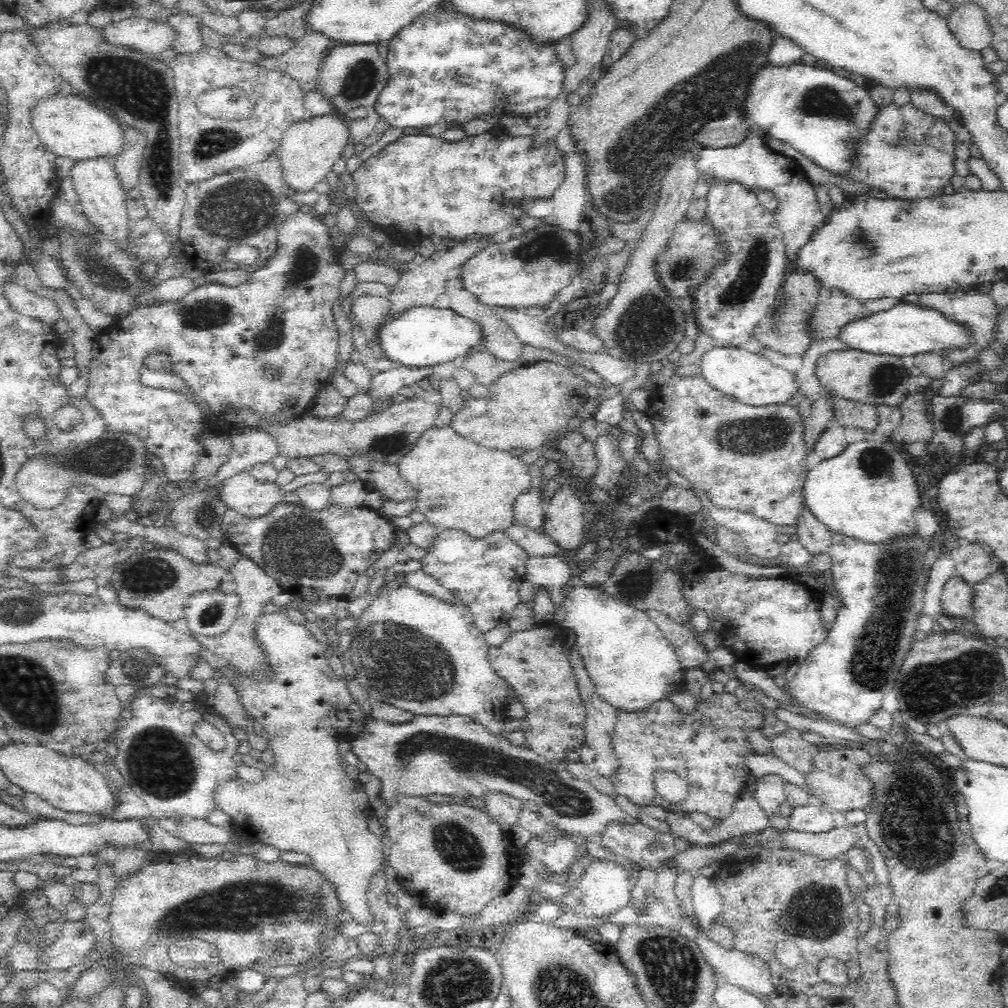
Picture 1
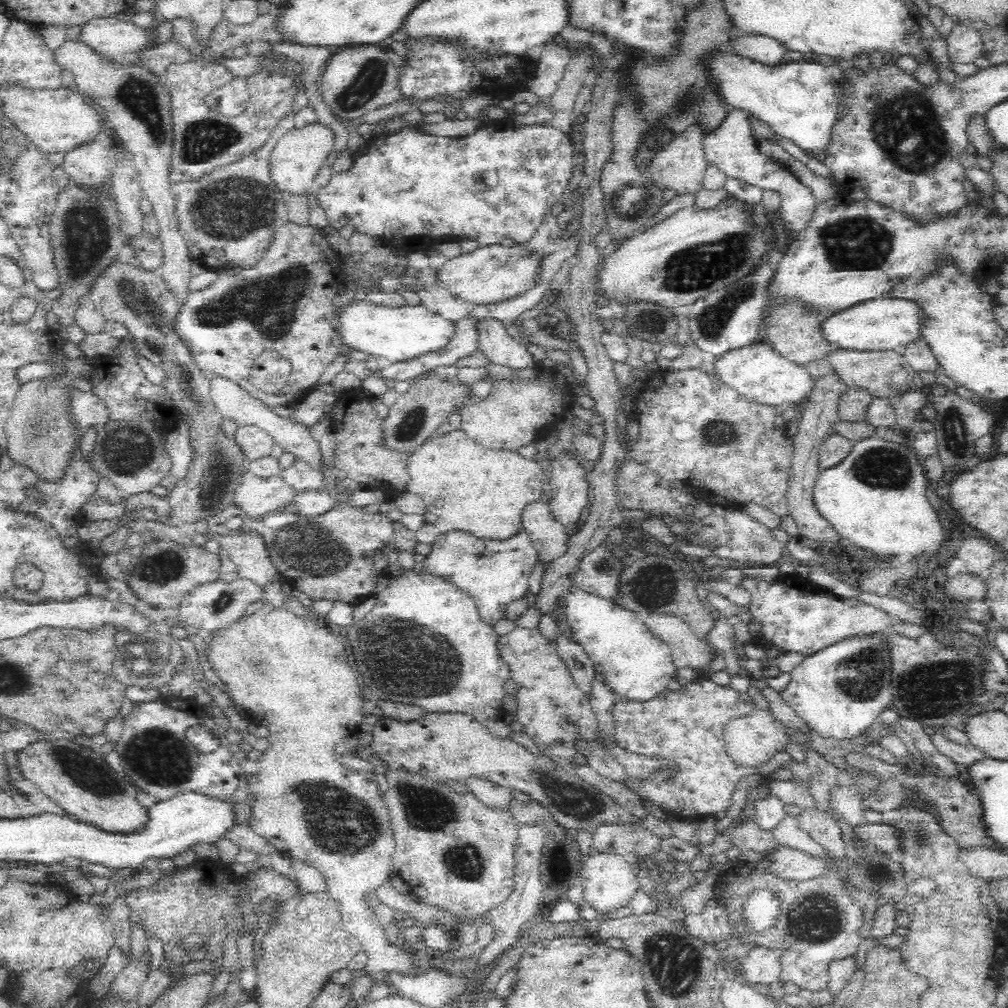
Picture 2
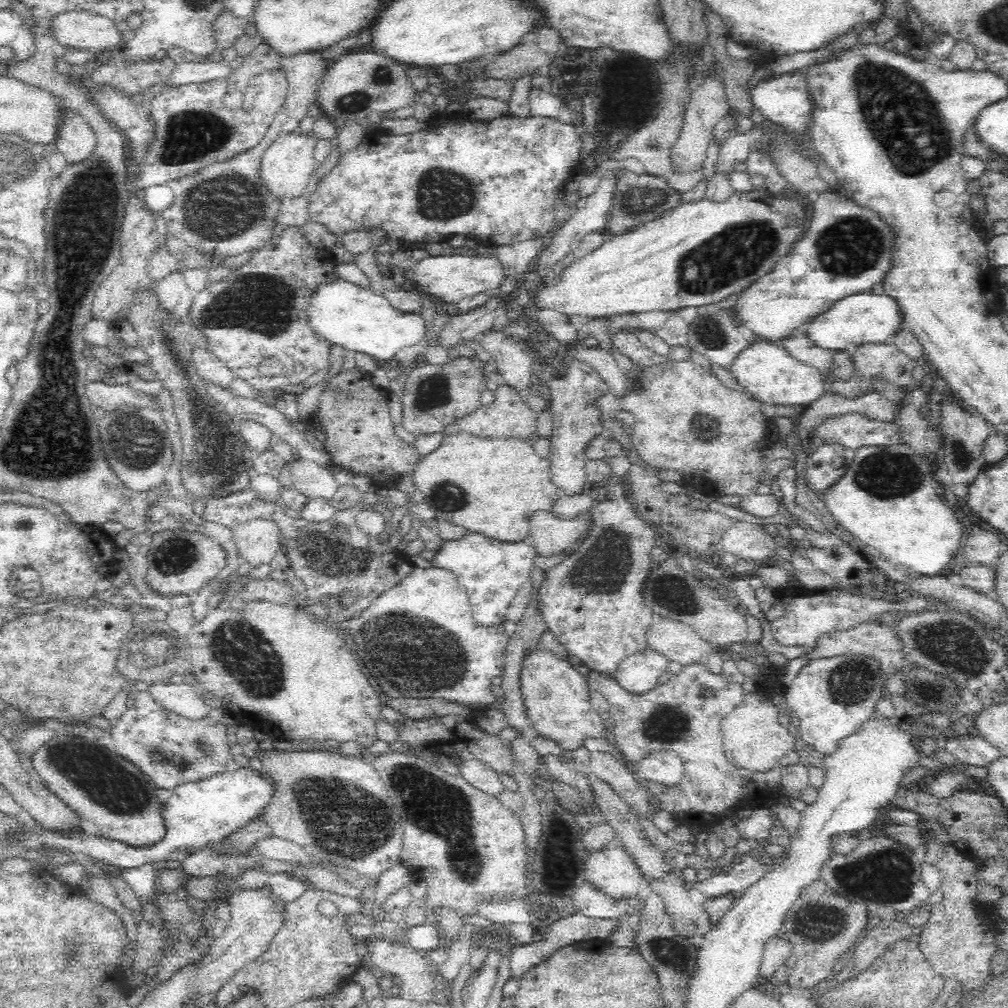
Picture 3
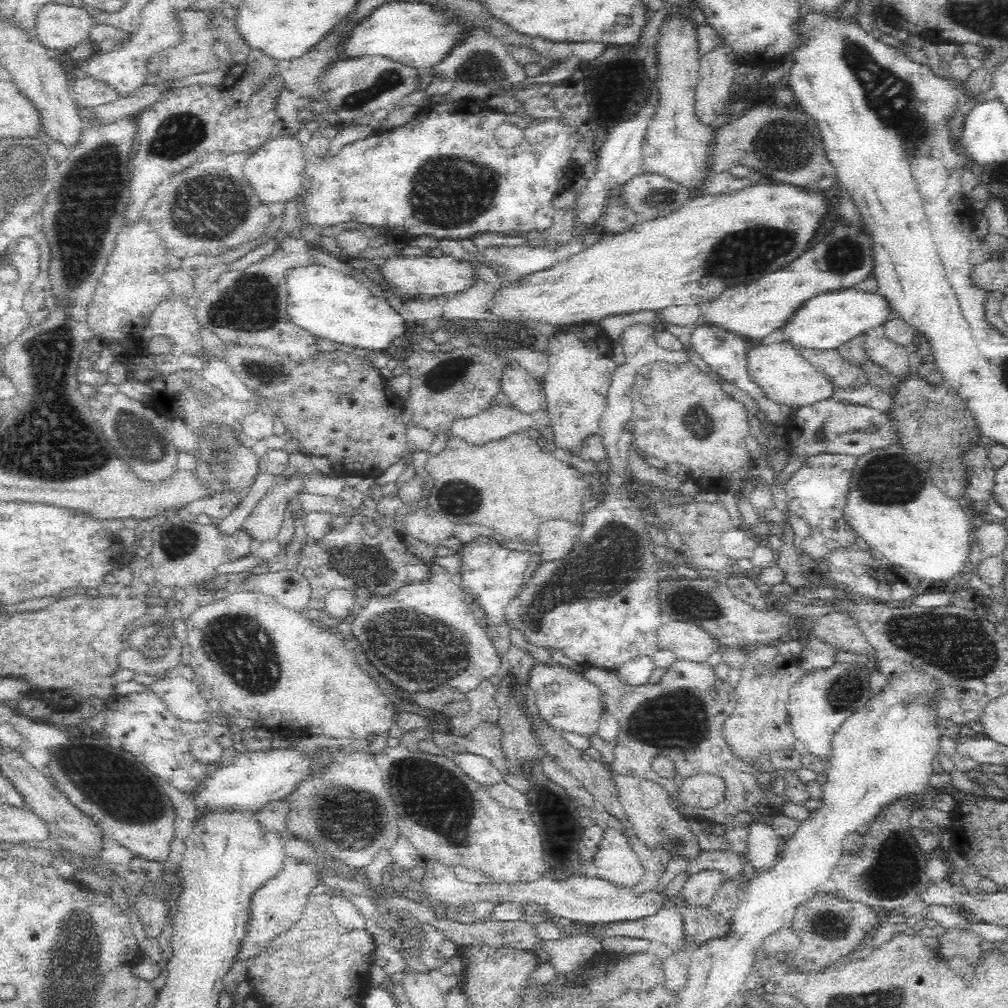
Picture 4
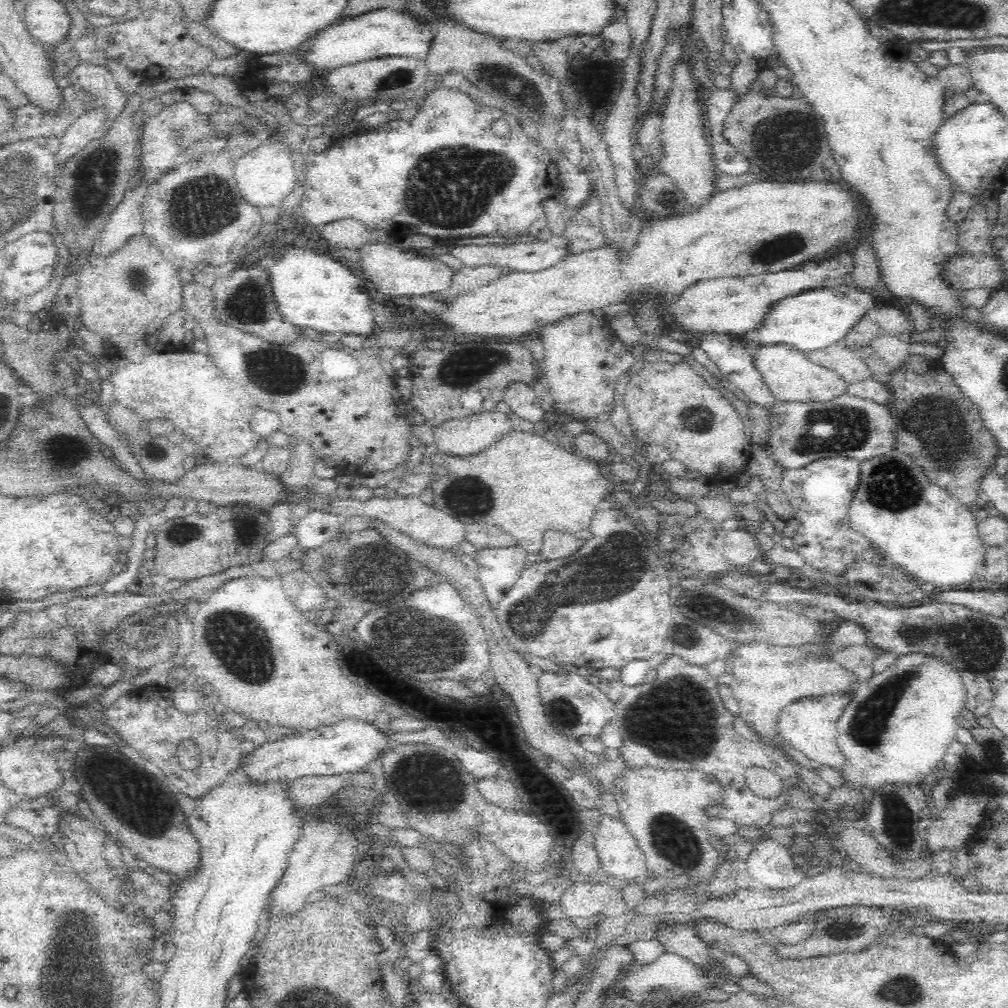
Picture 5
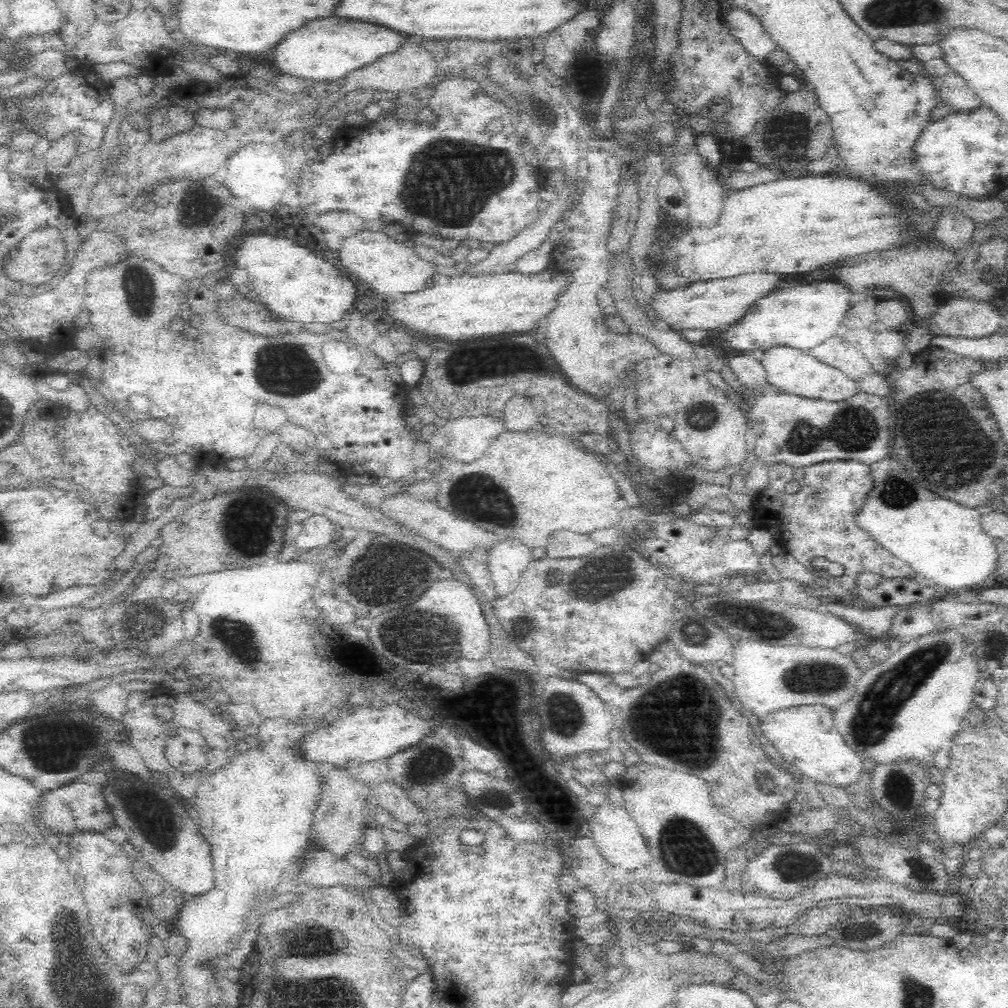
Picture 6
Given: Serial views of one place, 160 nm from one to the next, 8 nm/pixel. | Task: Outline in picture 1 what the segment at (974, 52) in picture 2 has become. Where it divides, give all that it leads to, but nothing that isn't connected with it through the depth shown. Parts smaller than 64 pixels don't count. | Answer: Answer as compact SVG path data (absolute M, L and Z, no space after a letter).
M965 4L958 9L953 8L953 14L947 19L947 26L958 46L964 50L980 52L991 43L990 25L980 8Z

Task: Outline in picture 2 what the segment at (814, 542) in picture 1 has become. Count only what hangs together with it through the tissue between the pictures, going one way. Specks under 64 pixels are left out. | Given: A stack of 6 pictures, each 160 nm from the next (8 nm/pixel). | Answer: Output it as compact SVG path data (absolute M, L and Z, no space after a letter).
M832 369L816 380L805 408L800 410L802 419L799 420L798 432L792 436L794 450L786 492L789 514L794 518L798 526L798 538L804 537L812 541L830 542L832 544L837 544L840 541L839 534L819 514L815 506L814 488L818 478L821 476L818 468L819 448L822 441L827 437L828 430L839 421L837 413L839 400L846 389L848 389L848 385L842 381L842 377L836 373L836 369Z

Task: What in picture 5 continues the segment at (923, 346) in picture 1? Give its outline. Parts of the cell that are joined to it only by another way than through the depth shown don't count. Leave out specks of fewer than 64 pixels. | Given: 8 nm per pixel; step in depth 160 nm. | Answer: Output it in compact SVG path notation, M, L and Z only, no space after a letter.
M850 282L848 284L850 288L848 286L814 288L814 290L806 290L796 296L774 302L764 314L760 326L754 330L758 344L766 346L766 344L784 342L784 344L792 344L798 350L812 352L812 350L826 348L828 344L834 344L840 338L843 339L849 328L856 324L858 319L875 304L875 301L872 300L875 296L856 292L858 289Z

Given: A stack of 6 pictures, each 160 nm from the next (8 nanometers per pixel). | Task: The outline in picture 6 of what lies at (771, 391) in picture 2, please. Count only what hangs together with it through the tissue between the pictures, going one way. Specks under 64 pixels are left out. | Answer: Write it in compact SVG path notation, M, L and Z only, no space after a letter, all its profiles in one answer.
M772 348L766 354L760 353L760 361L766 371L767 384L782 388L788 394L798 394L798 396L808 396L818 400L830 402L844 402L859 393L858 383L844 374L841 370L826 363L820 362L813 356L808 356L800 350L792 348Z

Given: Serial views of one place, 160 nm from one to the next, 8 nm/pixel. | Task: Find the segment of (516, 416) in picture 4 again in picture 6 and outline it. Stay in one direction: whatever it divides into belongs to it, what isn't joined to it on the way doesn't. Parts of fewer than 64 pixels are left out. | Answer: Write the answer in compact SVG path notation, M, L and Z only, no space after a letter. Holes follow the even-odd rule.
M499 415L461 416L431 435L429 443L435 452L460 462L480 458L494 438L504 430ZM458 428L458 432L454 430Z

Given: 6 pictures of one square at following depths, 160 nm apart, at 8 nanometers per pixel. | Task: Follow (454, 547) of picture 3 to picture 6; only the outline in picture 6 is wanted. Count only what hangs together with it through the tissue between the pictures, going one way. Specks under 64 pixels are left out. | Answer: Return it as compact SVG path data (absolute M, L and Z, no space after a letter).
M520 540L502 542L488 554L484 556L498 598L509 595L518 588L522 572L526 570L530 560L534 560L530 550Z

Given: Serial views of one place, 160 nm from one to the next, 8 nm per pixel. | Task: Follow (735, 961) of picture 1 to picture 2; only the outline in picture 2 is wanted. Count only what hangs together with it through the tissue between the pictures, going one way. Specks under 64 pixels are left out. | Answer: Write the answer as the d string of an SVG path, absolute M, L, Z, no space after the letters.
M755 946L751 954L743 961L742 975L750 982L769 986L780 980L782 971L781 956L783 950Z

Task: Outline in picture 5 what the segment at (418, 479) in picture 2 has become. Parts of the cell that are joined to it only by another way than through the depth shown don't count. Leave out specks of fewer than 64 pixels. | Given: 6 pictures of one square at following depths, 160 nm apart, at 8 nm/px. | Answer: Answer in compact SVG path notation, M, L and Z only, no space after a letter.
M512 430L502 440L494 442L490 448L476 456L450 460L439 458L439 461L441 465L444 464L446 474L441 473L442 478L431 486L434 495L433 506L464 524L488 522L500 526L518 542L524 540L528 544L540 546L543 544L542 536L548 530L562 530L570 534L586 530L592 525L598 512L611 504L610 494L613 488L610 480L600 472L602 462L570 452L558 446L557 442L554 444L542 438L540 434Z

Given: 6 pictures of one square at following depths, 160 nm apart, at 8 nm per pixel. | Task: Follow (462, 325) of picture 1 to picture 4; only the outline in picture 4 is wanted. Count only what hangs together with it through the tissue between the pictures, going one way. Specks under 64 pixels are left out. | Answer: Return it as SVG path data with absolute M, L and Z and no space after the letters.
M314 262L286 269L285 284L290 320L320 339L384 350L395 338L403 338L404 318L386 303L385 298L373 296L359 278Z

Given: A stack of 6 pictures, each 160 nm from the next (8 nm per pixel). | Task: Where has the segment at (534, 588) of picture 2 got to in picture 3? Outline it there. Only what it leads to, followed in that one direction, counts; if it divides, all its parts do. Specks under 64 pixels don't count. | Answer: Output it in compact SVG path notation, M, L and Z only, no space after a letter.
M579 509L580 514L562 520L552 512L539 511L531 518L530 538L537 555L552 557L570 549L587 534L591 527L591 513L588 509Z

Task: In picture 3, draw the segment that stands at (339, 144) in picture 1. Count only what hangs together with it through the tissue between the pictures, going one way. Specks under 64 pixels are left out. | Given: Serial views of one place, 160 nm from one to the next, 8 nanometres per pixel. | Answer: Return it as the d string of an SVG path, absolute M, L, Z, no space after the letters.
M298 131L290 134L280 135L274 144L268 146L268 150L264 152L262 160L260 160L260 180L262 184L266 184L266 188L276 196L276 198L297 197L300 196L306 185L309 183L317 163L313 157L314 144L316 138L313 134L302 133Z

